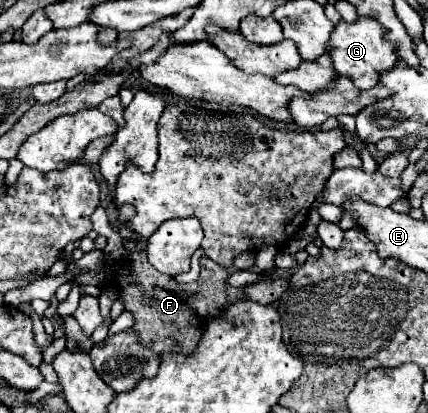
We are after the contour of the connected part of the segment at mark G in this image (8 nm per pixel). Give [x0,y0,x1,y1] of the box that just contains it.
[327,17,399,89]

